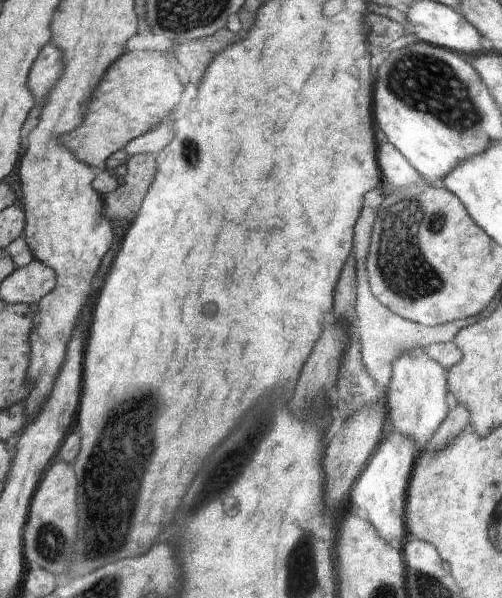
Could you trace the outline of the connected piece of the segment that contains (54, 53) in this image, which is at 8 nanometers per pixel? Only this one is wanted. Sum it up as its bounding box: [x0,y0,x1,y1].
[28,42,63,108]

